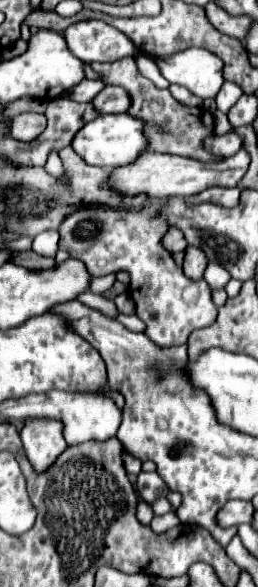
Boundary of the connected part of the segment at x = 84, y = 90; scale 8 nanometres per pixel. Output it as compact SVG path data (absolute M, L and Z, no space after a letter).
M84 78L84 82L78 82L76 90L70 90L68 96L72 100L76 100L76 102L90 102L102 88L104 88L102 82L98 82L98 80L86 80Z

